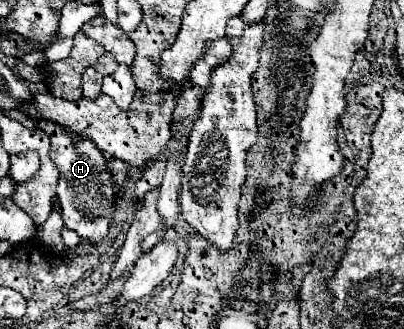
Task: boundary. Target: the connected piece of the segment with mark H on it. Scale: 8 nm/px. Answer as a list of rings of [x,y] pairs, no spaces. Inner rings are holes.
[[[39,121],[39,127],[49,133],[51,137],[51,161],[59,169],[59,187],[57,197],[61,201],[62,219],[64,226],[79,235],[79,245],[73,249],[73,253],[79,253],[79,247],[83,243],[99,245],[109,231],[113,213],[115,213],[115,191],[113,191],[113,179],[105,169],[105,157],[103,153],[91,143],[91,139],[81,137],[79,145],[71,143],[71,135],[63,131],[61,125],[53,121]],[[91,193],[91,197],[89,197]],[[93,193],[99,193],[93,197]],[[85,223],[85,225],[83,225]]]

